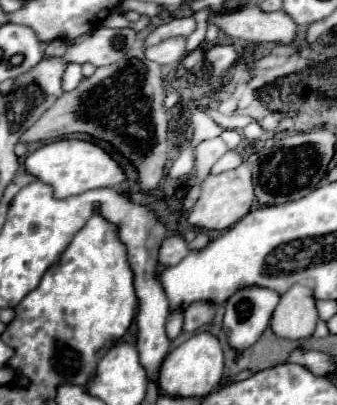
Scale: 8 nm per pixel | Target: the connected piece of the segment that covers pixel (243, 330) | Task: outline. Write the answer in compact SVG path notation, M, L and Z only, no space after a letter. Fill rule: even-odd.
M264 287L240 289L226 301L224 329L228 333L230 347L238 355L262 337L278 301L280 297L272 289Z

